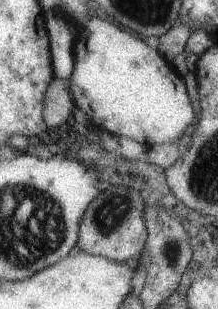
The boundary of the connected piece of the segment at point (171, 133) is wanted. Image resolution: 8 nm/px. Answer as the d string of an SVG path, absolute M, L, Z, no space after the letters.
M97 17L77 27L73 41L73 66L67 81L73 103L98 127L113 136L128 137L146 148L154 144L167 144L178 139L184 128L194 123L195 107L187 96L182 71L169 63L157 49L151 49L144 39L126 28L114 26Z

